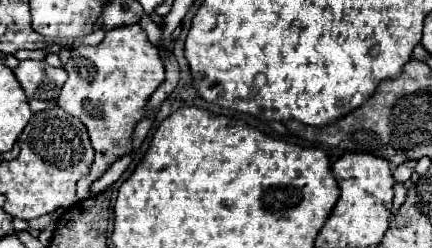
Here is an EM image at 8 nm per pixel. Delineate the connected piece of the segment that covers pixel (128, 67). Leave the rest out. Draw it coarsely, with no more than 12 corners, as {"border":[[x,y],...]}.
{"border":[[139,24],[73,48],[57,104],[87,126],[89,184],[131,152],[165,80]]}

